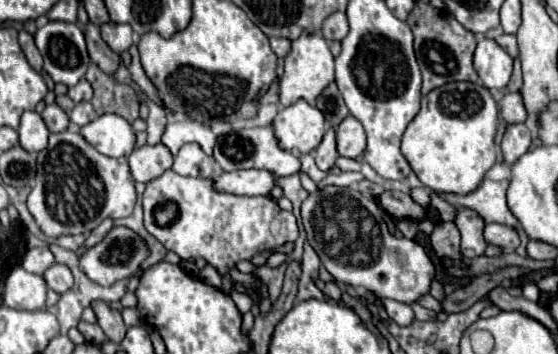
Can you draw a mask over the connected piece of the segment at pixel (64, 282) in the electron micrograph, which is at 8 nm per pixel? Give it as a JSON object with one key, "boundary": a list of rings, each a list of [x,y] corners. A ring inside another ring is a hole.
{"boundary":[[[55,262],[53,266],[49,266],[45,270],[43,278],[45,278],[47,286],[51,290],[55,290],[57,294],[63,294],[63,292],[67,292],[73,286],[73,274],[71,274],[71,270],[65,264],[57,264]]]}

